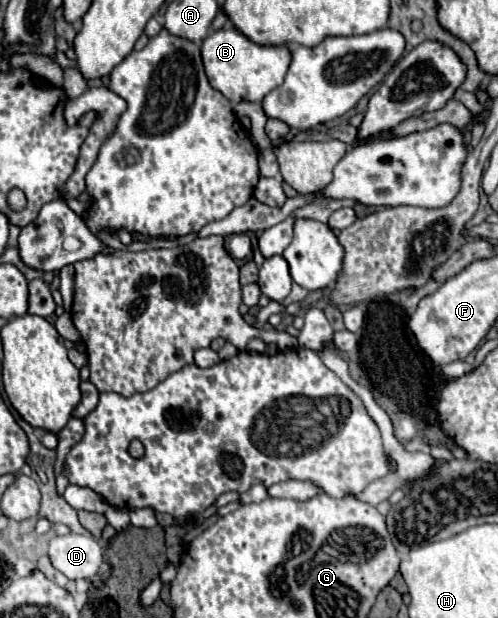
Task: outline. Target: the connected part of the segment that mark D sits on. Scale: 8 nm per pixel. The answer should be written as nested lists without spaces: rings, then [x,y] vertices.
[[[87,535],[55,537],[47,553],[55,569],[69,579],[89,579],[103,565],[103,547]]]

